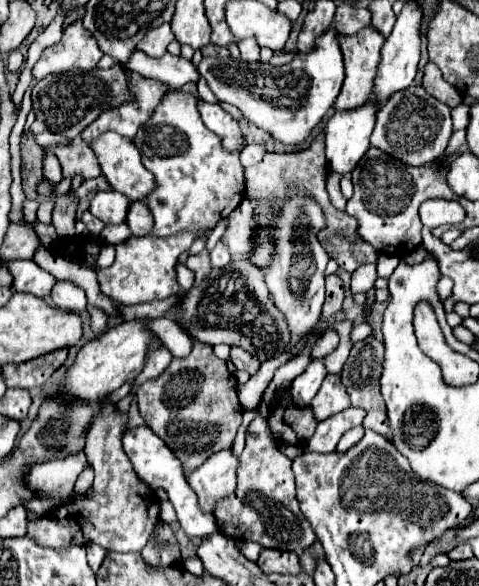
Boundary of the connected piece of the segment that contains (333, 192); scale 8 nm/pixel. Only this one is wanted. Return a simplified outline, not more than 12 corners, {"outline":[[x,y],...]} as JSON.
{"outline":[[330,174],[326,189],[333,206],[344,211],[347,199],[340,189],[340,175]]}

